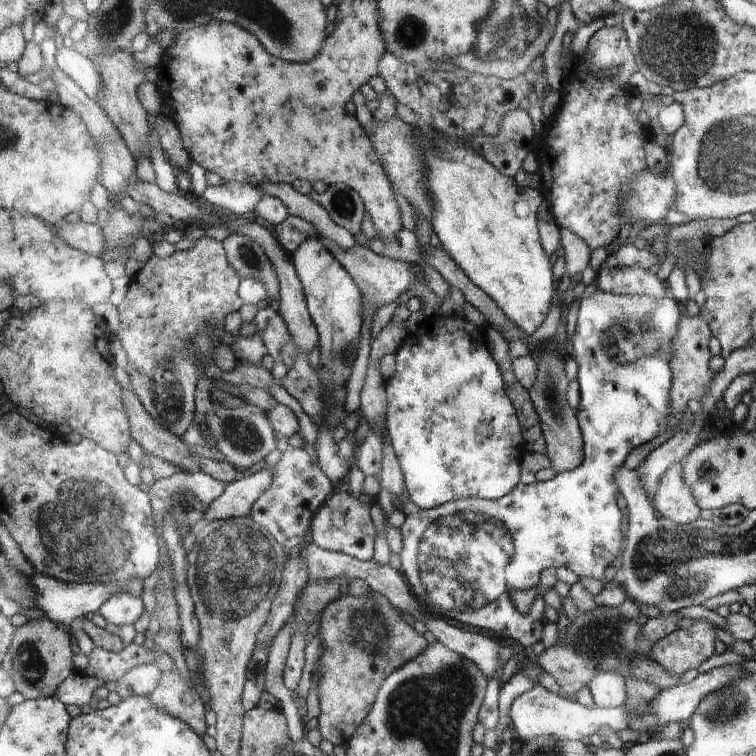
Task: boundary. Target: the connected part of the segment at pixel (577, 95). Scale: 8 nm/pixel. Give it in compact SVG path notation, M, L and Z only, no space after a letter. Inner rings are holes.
M604 26L597 30L588 42L583 61L577 64L573 72L565 74L562 80L562 105L551 125L554 138L548 142L552 150L552 161L547 167L538 164L542 192L550 200L557 225L574 232L591 250L608 246L619 238L618 232L622 224L628 220L626 202L633 193L634 182L641 177L647 166L644 130L638 116L632 114L628 106L628 89L634 89L630 85L630 78L636 71L636 55L630 50L628 35L623 28ZM614 67L619 69L617 75L610 72Z

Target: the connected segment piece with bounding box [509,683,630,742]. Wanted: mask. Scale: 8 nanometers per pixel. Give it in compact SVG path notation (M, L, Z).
M535 683L531 690L515 698L509 715L511 718L510 726L520 742L538 736L554 736L560 741L562 739L581 741L584 736L600 732L602 726L609 726L614 733L630 726L630 714L626 714L622 707L609 709L588 708L581 703L549 691L539 683Z

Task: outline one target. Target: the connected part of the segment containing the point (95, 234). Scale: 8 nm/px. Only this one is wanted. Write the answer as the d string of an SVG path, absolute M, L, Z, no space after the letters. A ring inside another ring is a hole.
M80 219L78 222L61 221L56 226L56 231L70 246L82 252L103 256L106 250L106 232L102 232L102 226L98 223L87 223Z

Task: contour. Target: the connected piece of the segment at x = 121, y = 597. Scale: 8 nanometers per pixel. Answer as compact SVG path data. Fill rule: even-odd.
M118 593L100 609L100 613L108 623L120 627L136 624L144 616L144 612L146 612L144 600L132 593Z

